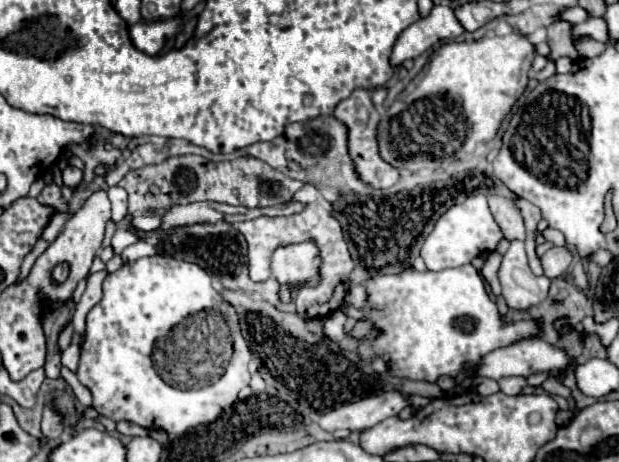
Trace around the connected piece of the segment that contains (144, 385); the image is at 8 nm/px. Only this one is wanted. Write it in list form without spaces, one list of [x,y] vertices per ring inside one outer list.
[[[149,256],[149,258],[141,258],[137,262],[131,262],[131,264],[123,264],[117,272],[107,274],[107,278],[103,280],[103,298],[87,314],[87,330],[85,330],[85,338],[83,338],[83,344],[81,344],[81,360],[79,360],[79,368],[77,368],[77,378],[79,378],[79,382],[85,388],[91,390],[93,408],[101,416],[113,418],[115,422],[127,420],[127,422],[139,424],[143,428],[149,428],[149,430],[161,428],[169,436],[181,436],[183,432],[189,432],[211,424],[213,420],[219,418],[219,414],[227,406],[235,404],[235,400],[238,398],[237,394],[251,380],[249,370],[247,370],[249,358],[251,358],[251,352],[249,352],[249,346],[247,346],[247,342],[245,342],[245,338],[241,334],[237,312],[213,288],[213,278],[203,268],[199,268],[197,264],[191,264],[191,262],[185,262],[185,260],[177,260],[177,258],[169,258],[169,256]]]

